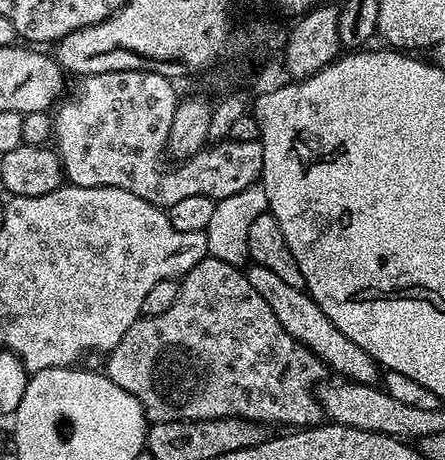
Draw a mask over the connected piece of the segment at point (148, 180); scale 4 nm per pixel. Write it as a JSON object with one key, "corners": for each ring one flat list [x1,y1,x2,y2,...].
{"corners":[[111,71,85,75,77,83,80,84,73,91,71,88,67,92,66,98,52,115,54,150,64,169,65,180,71,186,126,189,147,203,166,209,177,201,182,201,182,197,201,195,215,200,231,197,234,193,242,193,242,189,253,186,263,176,262,145,258,141,234,141,230,138,213,142,198,154,177,162,172,165,176,167,164,171,168,130,178,102,178,94,172,88,173,80,169,76,153,71]]}

